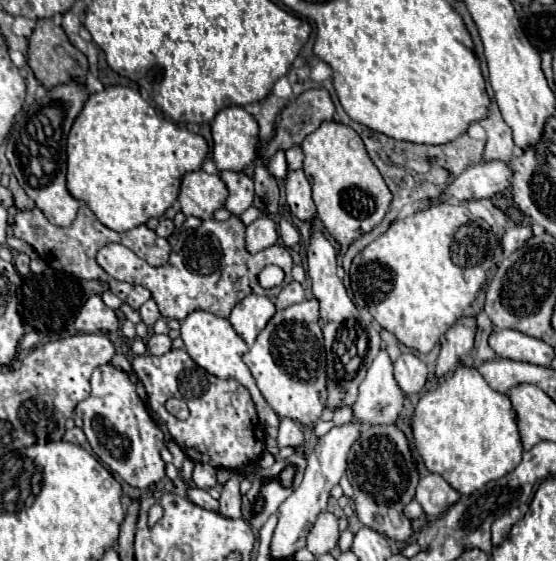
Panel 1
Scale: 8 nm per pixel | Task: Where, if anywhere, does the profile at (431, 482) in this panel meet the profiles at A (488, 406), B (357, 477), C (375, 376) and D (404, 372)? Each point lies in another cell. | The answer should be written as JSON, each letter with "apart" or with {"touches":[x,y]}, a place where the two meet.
{"A":{"touches":[446,482]},"B":{"touches":[414,488]},"C":"apart","D":"apart"}

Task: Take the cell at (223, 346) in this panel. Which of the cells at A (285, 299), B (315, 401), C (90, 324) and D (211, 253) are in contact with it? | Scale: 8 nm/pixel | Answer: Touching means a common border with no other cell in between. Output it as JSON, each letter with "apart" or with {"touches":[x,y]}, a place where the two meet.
{"A":"apart","B":{"touches":[257,386]},"C":"apart","D":{"touches":[204,310]}}

